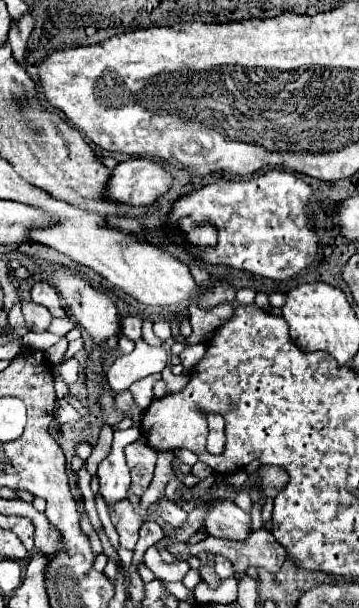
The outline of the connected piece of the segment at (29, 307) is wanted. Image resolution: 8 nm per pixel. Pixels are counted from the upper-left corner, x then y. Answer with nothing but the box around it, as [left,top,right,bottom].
[21,301,53,331]

